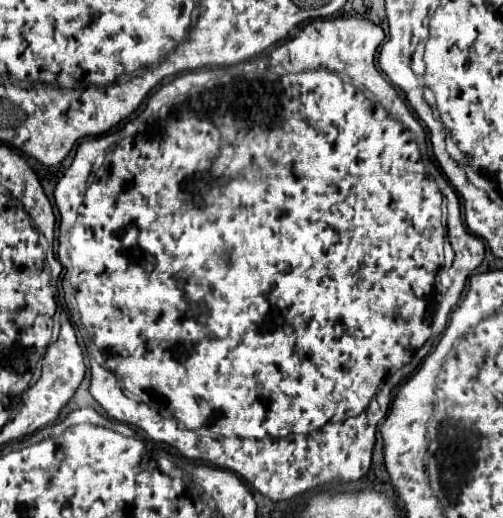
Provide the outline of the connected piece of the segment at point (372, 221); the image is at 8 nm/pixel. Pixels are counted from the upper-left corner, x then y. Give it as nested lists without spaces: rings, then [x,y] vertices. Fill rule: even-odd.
[[[333,16],[323,18],[321,21],[314,19],[311,23],[297,26],[287,39],[265,49],[261,55],[237,65],[204,67],[182,72],[174,81],[158,89],[147,103],[149,105],[152,102],[164,102],[167,113],[163,121],[161,117],[153,115],[147,117],[145,121],[143,119],[137,121],[139,127],[137,133],[133,135],[123,137],[123,133],[111,133],[105,137],[85,139],[83,143],[79,143],[73,163],[63,173],[55,189],[55,203],[61,213],[57,255],[65,269],[62,279],[64,298],[68,304],[72,324],[78,327],[77,337],[80,340],[93,339],[87,351],[91,365],[89,391],[95,397],[95,401],[109,413],[109,417],[143,429],[153,441],[167,443],[169,447],[177,449],[183,457],[191,461],[201,461],[211,467],[227,469],[235,473],[239,479],[243,479],[247,485],[251,485],[255,491],[269,497],[271,501],[287,501],[311,489],[331,485],[333,481],[335,483],[357,481],[369,471],[377,423],[385,417],[389,409],[393,387],[401,383],[405,377],[409,377],[415,365],[419,365],[423,357],[429,353],[433,339],[437,339],[447,327],[449,313],[457,305],[461,291],[465,289],[467,277],[481,265],[485,257],[483,241],[477,235],[471,235],[461,223],[459,197],[449,185],[449,181],[443,177],[441,171],[429,171],[431,175],[427,173],[426,163],[421,159],[421,151],[417,145],[420,141],[419,136],[423,134],[419,120],[413,117],[412,111],[406,103],[403,103],[403,99],[399,99],[391,83],[387,83],[375,67],[375,51],[385,37],[381,27],[377,27],[371,21],[355,19],[355,17],[329,18]],[[277,71],[299,71],[299,73],[281,75]],[[97,163],[103,165],[95,173],[93,183],[89,185],[89,177]],[[433,295],[440,302],[431,322],[429,301],[433,299]],[[195,307],[199,311],[199,317],[195,317],[193,313]],[[331,419],[343,419],[343,421],[327,423]]]

